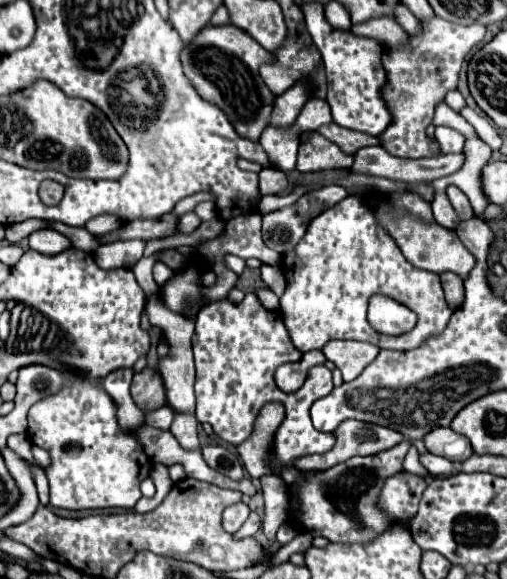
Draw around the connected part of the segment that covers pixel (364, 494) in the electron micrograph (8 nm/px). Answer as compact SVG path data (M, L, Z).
M401 441L387 451L369 457L353 457L327 471L313 473L311 477L301 477L301 471L297 471L295 467L281 469L279 475L297 493L301 525L313 537L325 537L331 543L369 543L379 537L387 527L391 527L391 521L375 507L375 501L381 493L385 477L403 471L401 463L409 447L409 441Z

